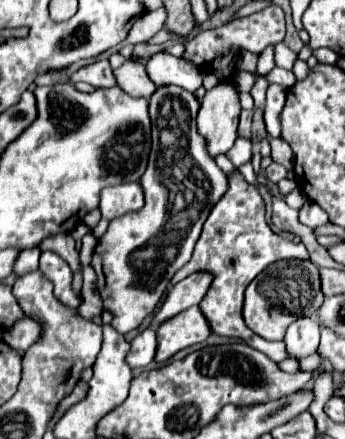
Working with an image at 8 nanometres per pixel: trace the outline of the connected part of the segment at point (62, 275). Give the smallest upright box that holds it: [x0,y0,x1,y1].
[39,251,80,309]

